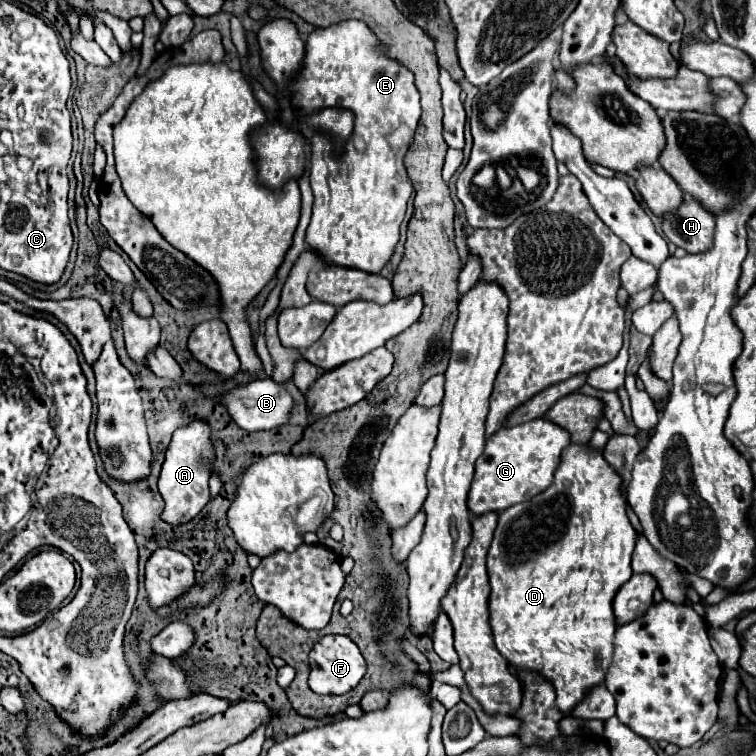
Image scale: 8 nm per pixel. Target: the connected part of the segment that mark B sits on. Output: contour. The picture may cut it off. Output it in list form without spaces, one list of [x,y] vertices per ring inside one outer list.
[[[258,379],[258,381],[250,381],[244,387],[232,389],[230,395],[224,399],[224,403],[234,423],[248,433],[272,431],[272,429],[288,425],[292,417],[292,409],[294,409],[292,395],[286,391],[284,385],[278,385],[272,379]]]

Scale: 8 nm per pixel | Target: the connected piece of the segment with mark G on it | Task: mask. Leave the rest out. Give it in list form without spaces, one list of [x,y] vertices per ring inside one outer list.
[[[534,419],[494,433],[494,437],[486,441],[486,449],[476,461],[476,473],[468,493],[470,513],[484,515],[490,511],[504,511],[542,493],[552,483],[562,449],[568,445],[570,433],[546,419]]]

